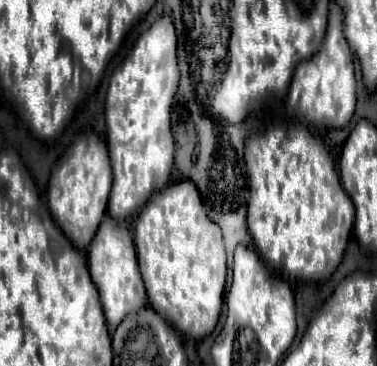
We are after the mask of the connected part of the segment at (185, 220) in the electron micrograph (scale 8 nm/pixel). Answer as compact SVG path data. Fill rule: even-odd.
M191 180L153 192L135 220L135 248L149 304L181 334L199 340L217 326L225 290L225 246L221 228L205 214L199 190Z

